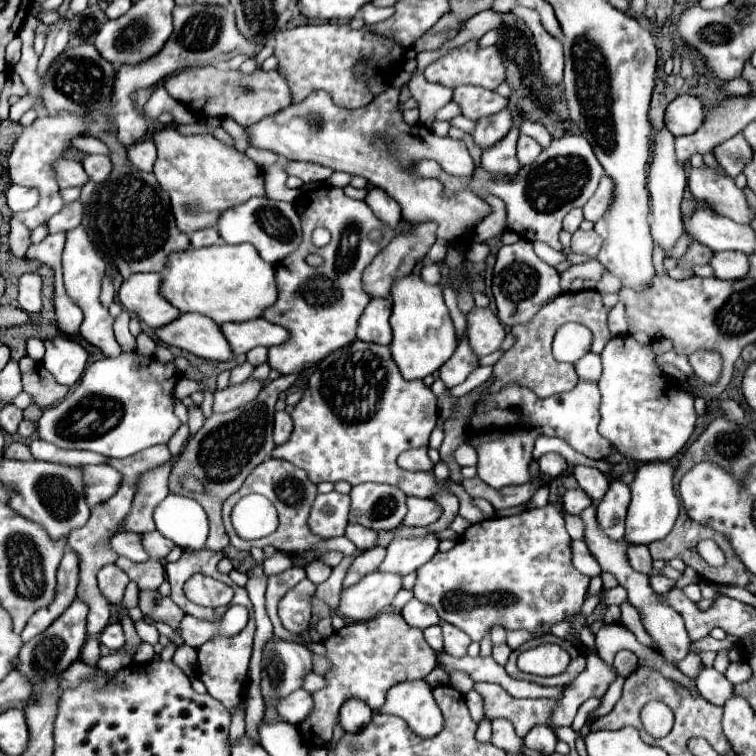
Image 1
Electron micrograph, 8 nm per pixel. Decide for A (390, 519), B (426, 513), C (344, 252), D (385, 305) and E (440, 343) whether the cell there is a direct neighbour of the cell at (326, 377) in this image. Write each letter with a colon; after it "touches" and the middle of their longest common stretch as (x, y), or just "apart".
A: touches (382, 483)
B: touches (418, 496)
C: touches (333, 351)
D: touches (372, 342)
E: touches (399, 369)

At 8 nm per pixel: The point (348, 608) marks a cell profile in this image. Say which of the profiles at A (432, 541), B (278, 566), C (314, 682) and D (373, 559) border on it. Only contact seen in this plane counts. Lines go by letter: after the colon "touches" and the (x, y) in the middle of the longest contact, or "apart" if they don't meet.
A: touches (391, 571)
B: apart
C: apart
D: touches (360, 579)

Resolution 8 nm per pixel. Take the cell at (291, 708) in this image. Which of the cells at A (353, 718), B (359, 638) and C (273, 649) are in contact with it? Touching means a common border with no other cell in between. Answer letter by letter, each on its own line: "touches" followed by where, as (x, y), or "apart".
A: apart
B: touches (310, 710)
C: touches (279, 699)

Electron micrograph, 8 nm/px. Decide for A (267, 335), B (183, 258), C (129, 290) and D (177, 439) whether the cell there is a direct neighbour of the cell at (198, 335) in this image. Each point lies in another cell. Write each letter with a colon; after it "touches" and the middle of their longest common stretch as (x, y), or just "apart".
A: touches (226, 341)
B: touches (202, 315)
C: touches (168, 323)
D: apart

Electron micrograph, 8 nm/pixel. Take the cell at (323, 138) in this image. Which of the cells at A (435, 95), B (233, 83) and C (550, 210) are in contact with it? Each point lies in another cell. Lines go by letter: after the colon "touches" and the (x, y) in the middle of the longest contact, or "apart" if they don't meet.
A: touches (425, 125)
B: touches (267, 115)
C: touches (458, 190)

